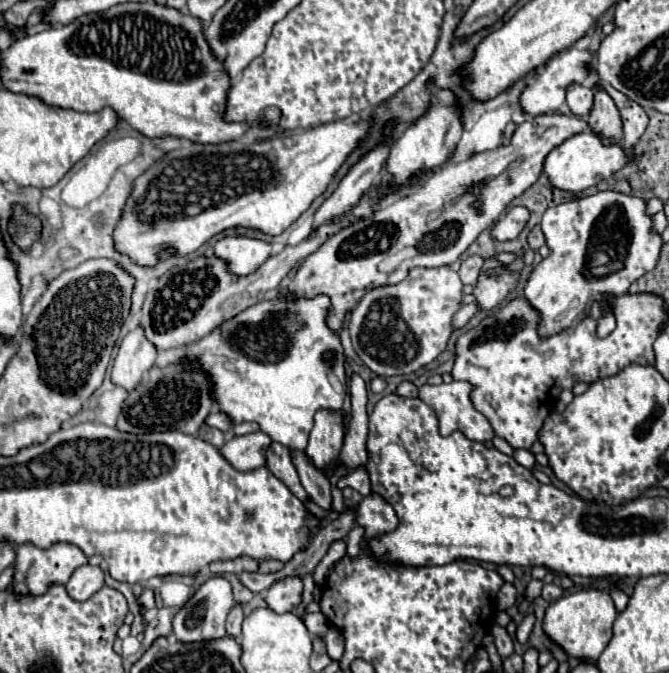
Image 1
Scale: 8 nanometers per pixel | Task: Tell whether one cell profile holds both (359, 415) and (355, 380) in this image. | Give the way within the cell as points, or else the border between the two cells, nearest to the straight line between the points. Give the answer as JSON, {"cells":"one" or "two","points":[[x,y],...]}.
{"cells":"one","points":[[359,398]]}

